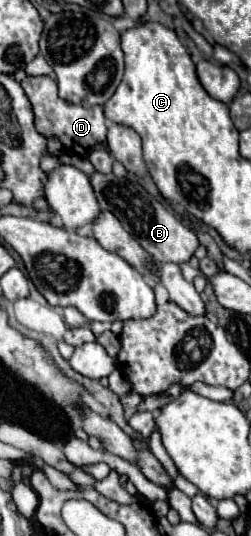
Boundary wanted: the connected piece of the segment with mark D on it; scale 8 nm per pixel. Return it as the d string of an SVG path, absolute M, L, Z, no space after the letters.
M26 76L20 86L24 88L36 116L36 130L46 138L62 142L66 154L78 154L86 158L92 150L106 148L106 116L100 106L74 106L58 98L56 80L50 76Z

